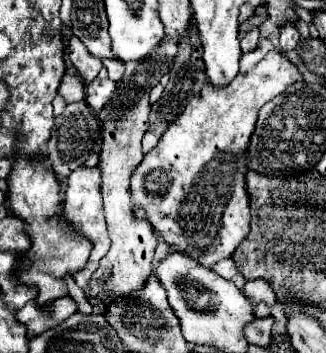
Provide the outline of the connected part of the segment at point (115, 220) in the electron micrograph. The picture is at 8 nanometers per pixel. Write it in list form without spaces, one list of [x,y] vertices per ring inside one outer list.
[[[165,36],[159,44],[159,48],[137,62],[125,62],[125,74],[121,78],[121,84],[111,100],[109,106],[105,106],[97,118],[101,124],[101,162],[99,168],[103,172],[103,210],[107,220],[107,230],[111,236],[111,248],[101,260],[97,272],[91,278],[89,288],[95,288],[93,292],[133,292],[135,288],[143,288],[147,282],[147,276],[153,274],[151,260],[157,246],[157,234],[147,224],[147,220],[135,220],[131,212],[131,192],[129,192],[129,178],[143,160],[141,152],[141,138],[149,128],[149,90],[161,80],[161,76],[169,70],[169,58],[177,54],[179,40]]]

